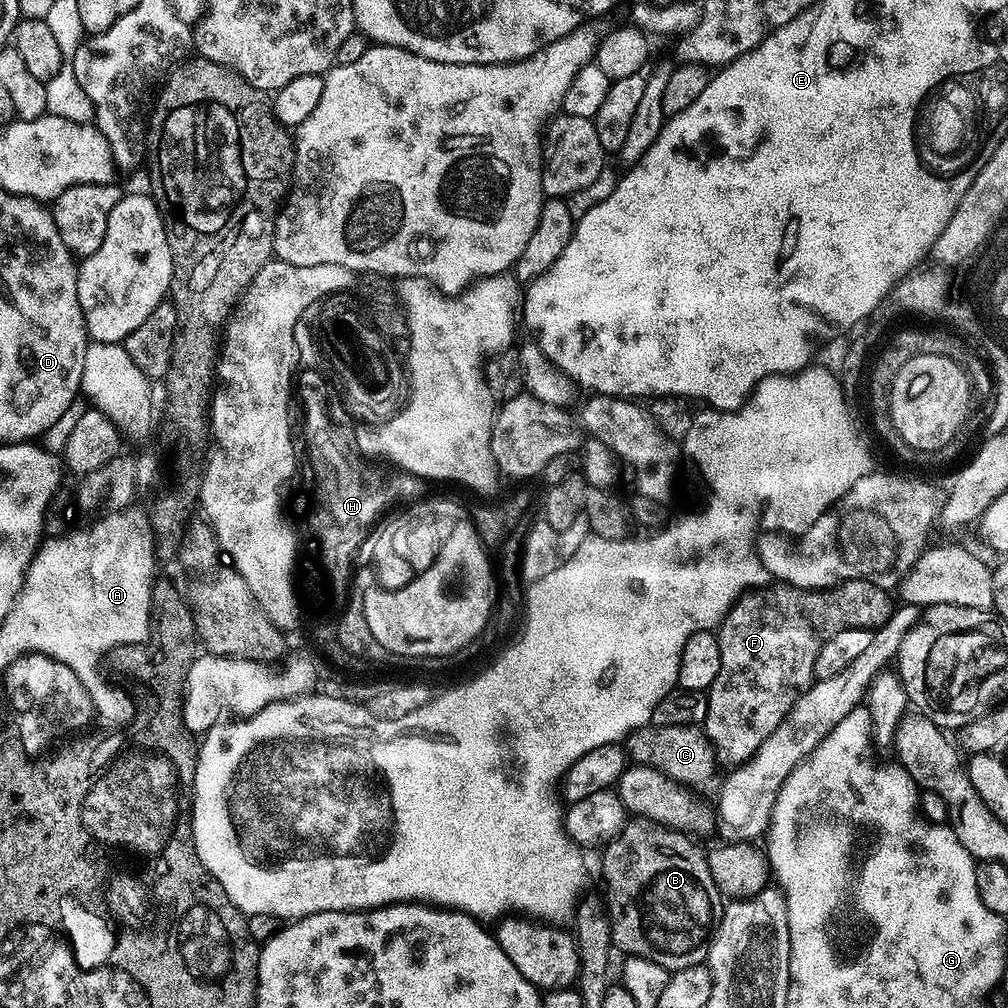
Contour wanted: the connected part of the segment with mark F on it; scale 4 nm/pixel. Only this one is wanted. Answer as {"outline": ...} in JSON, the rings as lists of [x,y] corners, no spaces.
{"outline":[[[848,580],[837,584],[835,588],[794,588],[791,586],[765,587],[763,590],[746,592],[720,621],[716,632],[718,651],[722,654],[722,666],[718,678],[708,687],[706,718],[703,722],[705,736],[715,752],[717,765],[731,770],[737,764],[745,764],[755,754],[758,746],[778,730],[778,726],[787,721],[792,708],[801,695],[816,680],[814,662],[818,650],[847,628],[877,629],[892,616],[894,603],[885,589],[874,586],[865,580]]]}

